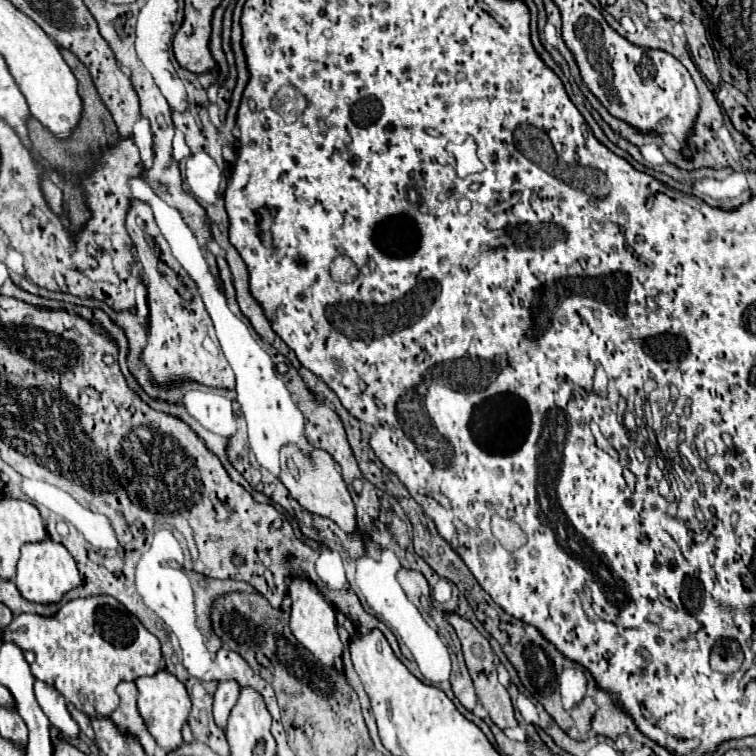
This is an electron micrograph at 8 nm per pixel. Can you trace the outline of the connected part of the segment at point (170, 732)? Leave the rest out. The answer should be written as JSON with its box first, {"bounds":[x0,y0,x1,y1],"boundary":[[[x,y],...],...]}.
{"bounds":[136,668,190,750],"boundary":[[[166,668],[158,670],[154,676],[142,676],[136,680],[138,686],[138,710],[150,730],[150,734],[156,738],[156,742],[164,750],[174,750],[182,744],[180,728],[188,718],[190,712],[190,696],[186,692],[186,686],[172,676]]]}

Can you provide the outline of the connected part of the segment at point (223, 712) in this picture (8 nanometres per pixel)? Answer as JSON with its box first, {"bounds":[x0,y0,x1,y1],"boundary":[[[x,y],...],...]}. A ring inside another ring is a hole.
{"bounds":[214,680,240,728],"boundary":[[[236,680],[218,682],[218,690],[216,690],[216,698],[214,698],[214,718],[220,728],[226,726],[226,718],[238,700],[238,692],[240,692],[240,686]]]}

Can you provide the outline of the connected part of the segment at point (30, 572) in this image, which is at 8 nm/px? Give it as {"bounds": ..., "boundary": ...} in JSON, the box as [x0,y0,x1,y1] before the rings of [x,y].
{"bounds":[16,536,80,604],"boundary":[[[46,536],[42,542],[36,542],[36,544],[24,544],[22,556],[18,560],[16,586],[26,600],[52,604],[52,602],[58,602],[68,590],[76,588],[78,584],[80,584],[80,574],[78,574],[76,562],[64,544],[54,542],[50,536]]]}

